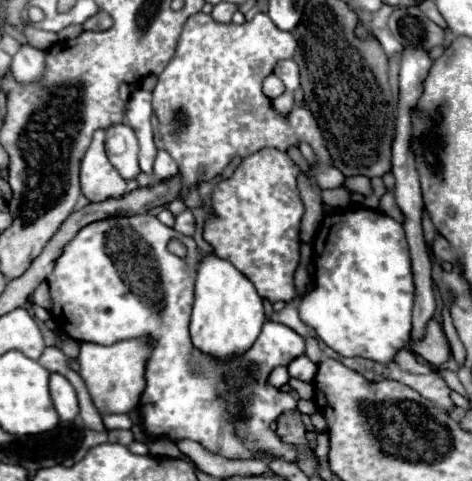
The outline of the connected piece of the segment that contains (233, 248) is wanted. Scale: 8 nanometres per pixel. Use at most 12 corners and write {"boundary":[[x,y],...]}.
{"boundary":[[284,150],[210,194],[204,240],[260,298],[292,302],[304,206]]}

